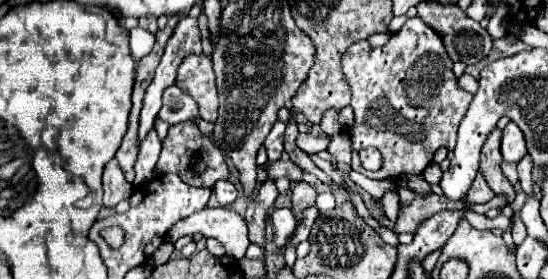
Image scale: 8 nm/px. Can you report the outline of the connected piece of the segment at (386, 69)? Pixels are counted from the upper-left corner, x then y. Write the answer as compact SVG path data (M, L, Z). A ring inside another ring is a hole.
M419 16L409 18L405 26L383 46L383 48L369 48L367 40L361 40L353 44L343 60L343 74L349 80L353 98L351 106L355 112L355 122L347 130L351 138L353 148L353 170L361 170L369 178L403 178L403 176L419 176L427 168L427 164L433 160L435 152L439 148L447 148L449 152L455 150L455 138L457 138L457 126L461 122L461 116L465 116L473 94L459 90L457 76L453 74L453 62L449 60L441 38L419 20ZM367 146L375 146L383 154L383 168L377 172L367 172L359 162L359 152Z

